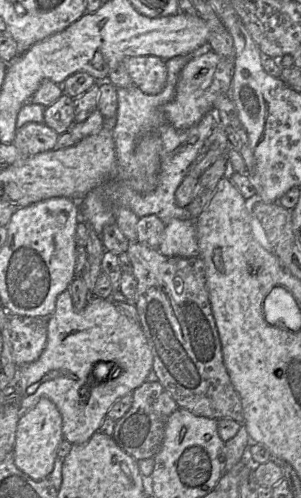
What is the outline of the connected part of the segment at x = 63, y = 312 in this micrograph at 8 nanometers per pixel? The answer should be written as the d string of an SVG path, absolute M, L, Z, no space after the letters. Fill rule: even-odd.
M67 289L58 295L55 311L47 318L47 342L44 351L36 361L18 368L20 408L24 413L33 408L41 398L51 400L62 416L63 439L72 445L84 444L98 432L112 405L146 382L152 370L153 355L140 323L130 320L119 312L112 299L91 296L86 307L77 311L73 307L70 291ZM99 362L110 365L107 379L101 382L97 382L92 375L94 367ZM114 366L118 368L115 375L112 375L111 368Z

